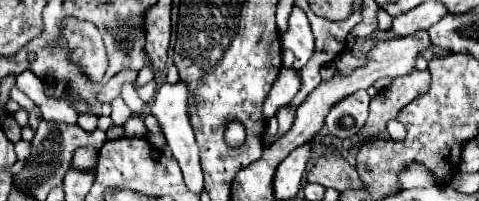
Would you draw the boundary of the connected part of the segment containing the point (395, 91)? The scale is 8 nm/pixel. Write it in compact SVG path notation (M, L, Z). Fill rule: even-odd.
M415 69L413 73L409 73L405 77L393 79L389 89L379 91L371 99L369 119L361 127L359 135L365 137L365 139L381 137L385 133L387 121L395 119L399 109L405 107L407 103L411 103L415 97L425 95L429 91L429 87L431 87L431 73L427 69L425 71Z

